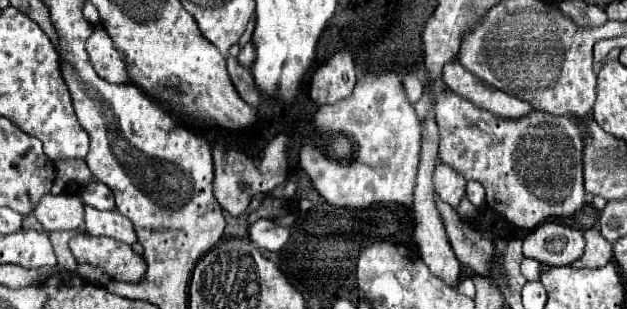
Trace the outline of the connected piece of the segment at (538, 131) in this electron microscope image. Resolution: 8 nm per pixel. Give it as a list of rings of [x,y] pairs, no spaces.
[[[446,90],[444,96],[440,96],[436,100],[436,122],[438,122],[438,128],[440,128],[440,160],[444,164],[448,164],[454,172],[462,174],[464,180],[476,180],[484,186],[486,190],[486,204],[496,210],[498,214],[502,214],[510,224],[518,226],[518,228],[526,228],[526,230],[532,230],[536,228],[538,224],[542,224],[546,218],[550,216],[572,216],[574,212],[578,212],[582,206],[584,206],[584,198],[586,198],[586,192],[584,192],[584,182],[582,182],[582,146],[584,146],[584,138],[582,138],[582,130],[578,128],[578,122],[580,118],[572,116],[572,114],[566,114],[566,116],[552,116],[548,112],[534,112],[534,114],[528,114],[526,118],[520,118],[520,120],[504,120],[504,118],[498,118],[486,110],[480,110],[476,106],[472,106],[468,100],[456,96],[454,92]]]

